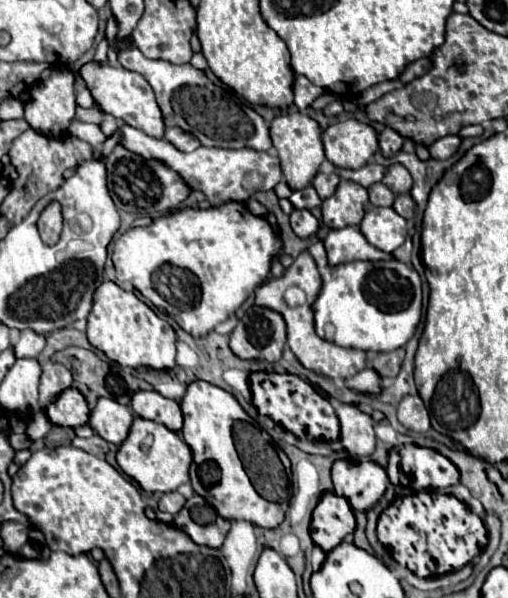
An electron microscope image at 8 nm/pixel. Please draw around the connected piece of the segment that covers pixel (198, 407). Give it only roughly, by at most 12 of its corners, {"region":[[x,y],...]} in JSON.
{"region":[[198,379],[180,401],[190,481],[220,517],[266,529],[288,505],[256,493],[234,449],[234,395]]}

